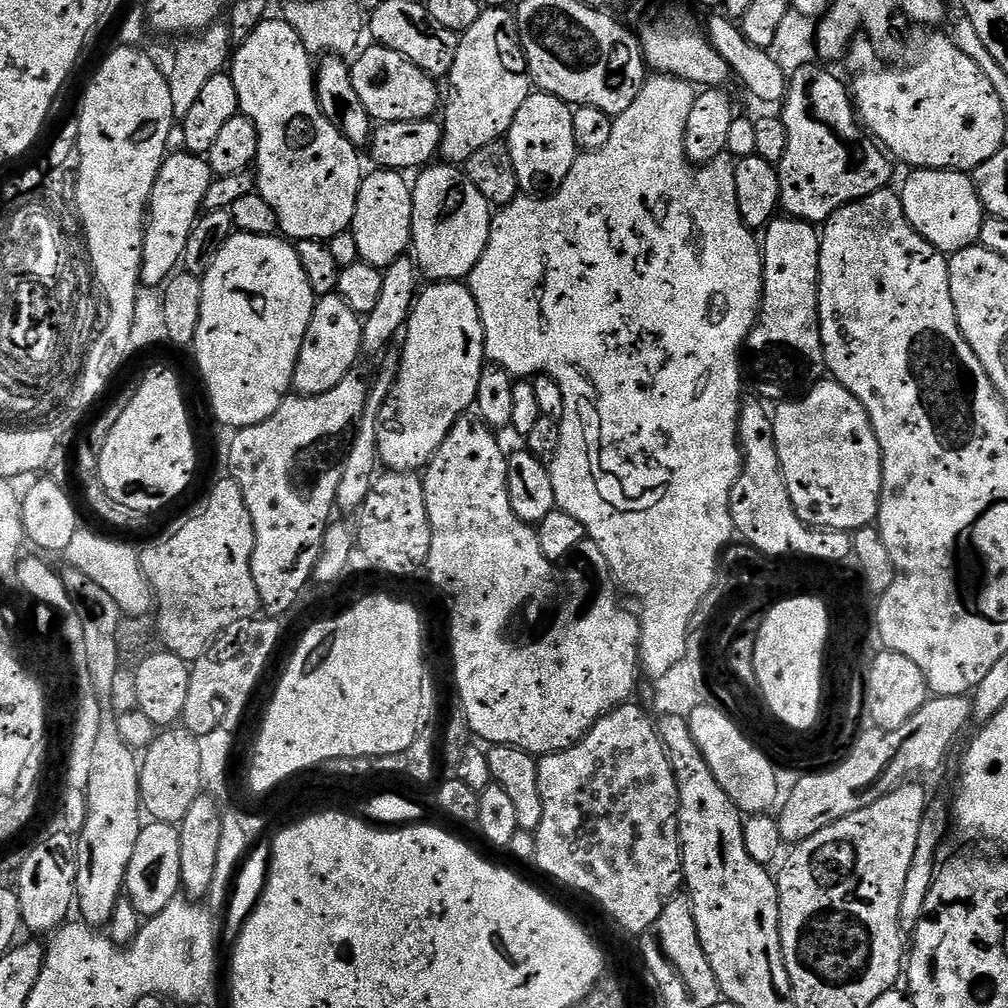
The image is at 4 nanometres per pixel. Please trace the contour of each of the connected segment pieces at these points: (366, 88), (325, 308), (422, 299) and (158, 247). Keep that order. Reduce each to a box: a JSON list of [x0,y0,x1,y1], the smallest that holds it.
[[351,46,442,121],[292,294,364,396],[379,282,486,474],[140,150,214,287]]

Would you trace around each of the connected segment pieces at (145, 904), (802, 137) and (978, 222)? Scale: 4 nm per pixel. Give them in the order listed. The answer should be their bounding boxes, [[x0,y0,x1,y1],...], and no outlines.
[[125,822,182,918],[779,62,892,226],[899,168,986,254]]

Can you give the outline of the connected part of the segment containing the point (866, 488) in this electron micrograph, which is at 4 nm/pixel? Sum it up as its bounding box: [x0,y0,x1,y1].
[772,378,884,534]

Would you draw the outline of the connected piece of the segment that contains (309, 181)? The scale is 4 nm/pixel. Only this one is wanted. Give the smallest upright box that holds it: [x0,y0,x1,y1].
[230,18,365,241]

